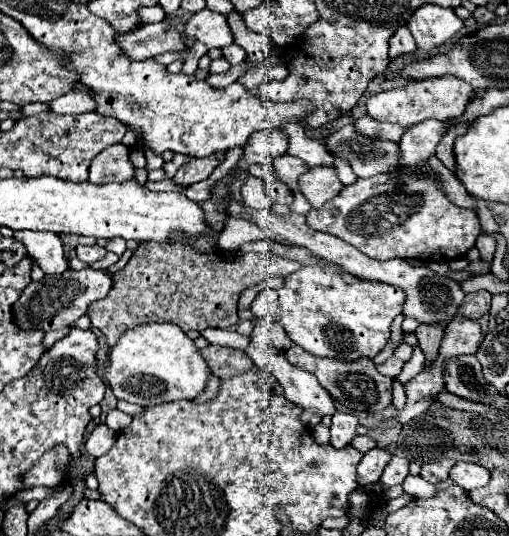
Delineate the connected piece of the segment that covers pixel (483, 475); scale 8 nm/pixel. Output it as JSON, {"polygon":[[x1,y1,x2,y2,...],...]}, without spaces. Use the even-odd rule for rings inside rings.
{"polygon":[[457,463,453,471,449,471,449,477,463,487,465,491,473,491,479,487,485,487,491,479,489,471,477,463]]}

